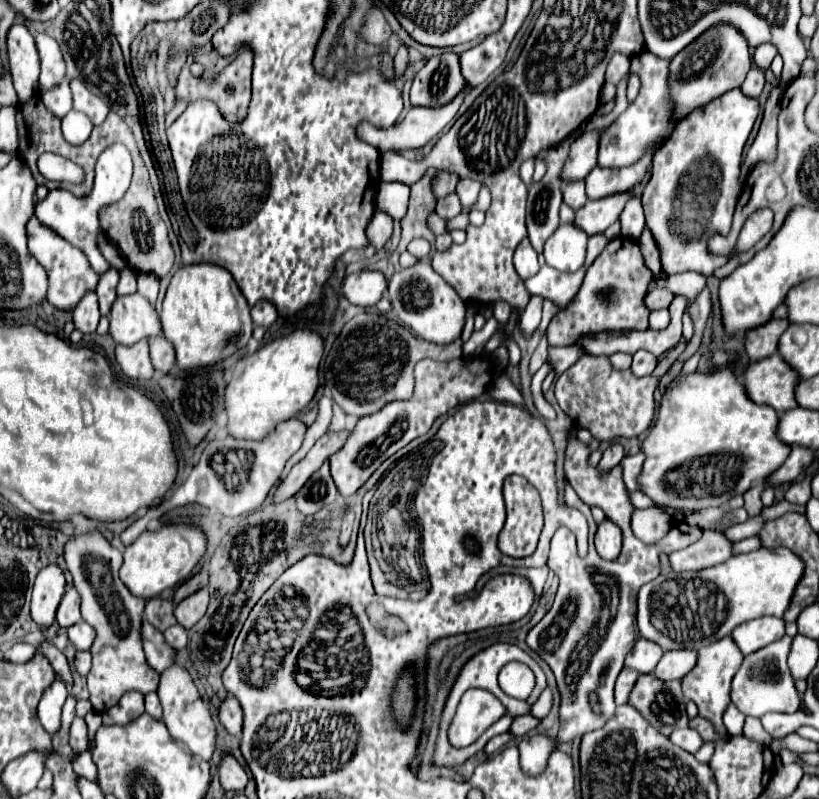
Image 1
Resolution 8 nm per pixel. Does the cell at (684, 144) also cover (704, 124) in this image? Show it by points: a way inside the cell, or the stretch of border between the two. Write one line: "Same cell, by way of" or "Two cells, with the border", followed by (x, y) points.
Same cell, by way of (695, 136)

